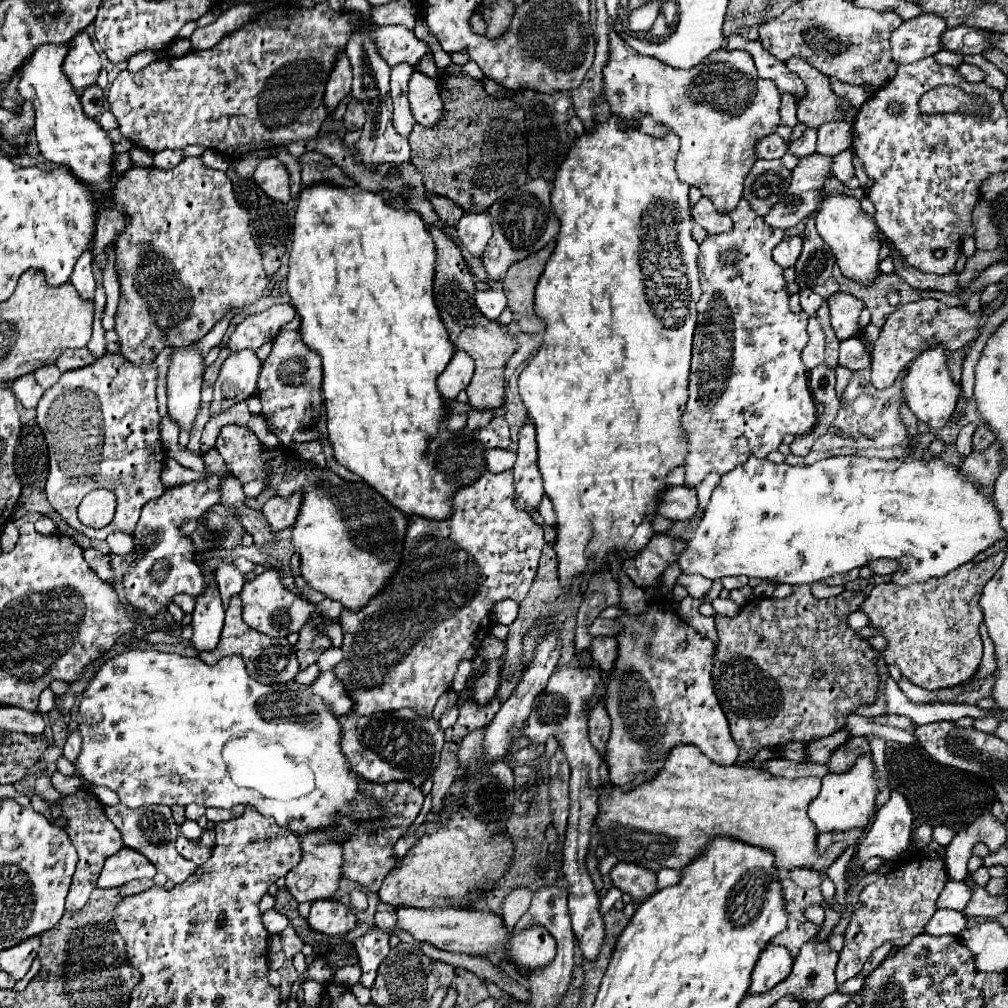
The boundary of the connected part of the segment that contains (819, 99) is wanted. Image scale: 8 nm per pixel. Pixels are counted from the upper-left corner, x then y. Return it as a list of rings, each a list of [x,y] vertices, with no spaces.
[[[800,57],[788,59],[786,67],[792,73],[796,73],[806,85],[806,95],[804,99],[798,99],[798,105],[796,105],[796,115],[800,123],[804,123],[806,127],[820,127],[822,123],[828,123],[828,121],[838,121],[838,119],[852,121],[854,119],[856,111],[844,115],[836,109],[838,97],[830,89],[828,77],[822,75],[816,67],[808,65]]]

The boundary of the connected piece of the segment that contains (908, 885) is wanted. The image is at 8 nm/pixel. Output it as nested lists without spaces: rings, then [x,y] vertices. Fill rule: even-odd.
[[[922,855],[898,865],[894,871],[880,875],[874,883],[866,885],[858,895],[858,901],[850,915],[850,923],[844,931],[844,947],[838,953],[836,965],[836,983],[840,985],[856,977],[866,959],[880,945],[892,943],[892,947],[904,947],[916,935],[920,935],[936,911],[934,903],[946,881],[948,873],[944,861],[940,857]]]

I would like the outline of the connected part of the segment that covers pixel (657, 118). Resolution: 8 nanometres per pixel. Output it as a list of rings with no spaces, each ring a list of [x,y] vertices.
[[[610,27],[610,59],[604,67],[604,91],[610,103],[612,113],[624,119],[640,119],[642,131],[648,135],[662,135],[666,129],[674,131],[680,137],[680,151],[676,159],[676,171],[680,181],[694,185],[708,197],[716,211],[728,215],[734,211],[738,201],[742,199],[744,179],[754,165],[754,145],[758,139],[770,135],[780,125],[778,109],[780,109],[780,91],[772,83],[772,91],[768,91],[762,79],[756,75],[754,61],[746,51],[726,51],[720,49],[710,55],[706,61],[692,69],[676,69],[660,59],[650,55],[640,55],[630,45],[626,45],[620,35]]]

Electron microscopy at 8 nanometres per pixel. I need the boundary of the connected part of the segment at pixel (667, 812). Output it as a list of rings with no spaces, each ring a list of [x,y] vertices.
[[[678,745],[668,751],[664,767],[648,781],[644,781],[640,787],[632,787],[624,791],[618,785],[600,785],[600,807],[598,815],[594,819],[594,825],[598,827],[602,835],[602,843],[606,845],[606,851],[614,855],[618,861],[634,863],[640,867],[646,867],[654,873],[658,873],[664,867],[670,869],[682,869],[686,867],[696,855],[702,853],[706,847],[706,841],[716,835],[728,835],[734,839],[740,839],[750,845],[764,847],[776,855],[776,867],[780,871],[788,871],[792,867],[812,867],[816,871],[826,871],[826,867],[836,861],[844,845],[834,843],[826,853],[816,853],[816,837],[818,831],[814,829],[814,823],[808,819],[808,803],[818,795],[820,791],[820,779],[818,777],[804,777],[804,779],[784,779],[770,775],[766,771],[758,771],[754,767],[742,767],[742,765],[718,765],[710,761],[702,751],[694,745]]]

